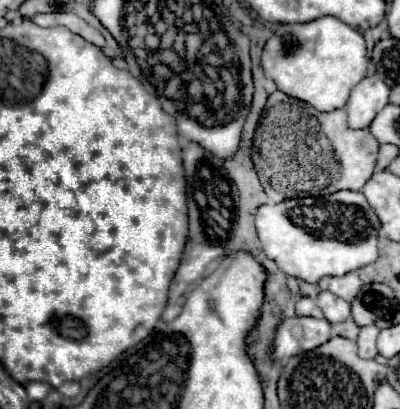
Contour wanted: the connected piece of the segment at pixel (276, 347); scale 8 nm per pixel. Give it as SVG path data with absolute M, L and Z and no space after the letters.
M289 318L277 328L277 338L273 342L273 358L279 362L303 354L325 344L331 338L331 324L325 318Z

